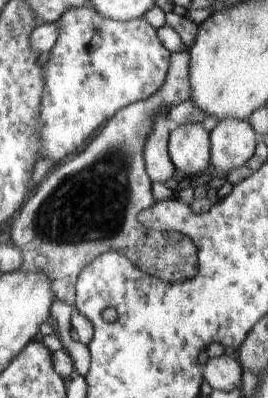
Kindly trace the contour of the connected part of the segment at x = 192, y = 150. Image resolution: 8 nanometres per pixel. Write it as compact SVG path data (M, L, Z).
M202 123L172 126L168 153L176 171L193 177L210 167L210 132Z

